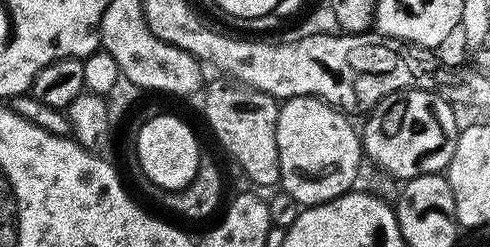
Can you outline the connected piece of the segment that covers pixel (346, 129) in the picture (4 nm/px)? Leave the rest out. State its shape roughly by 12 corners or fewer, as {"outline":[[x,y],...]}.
{"outline":[[319,97],[280,104],[282,192],[301,207],[352,188],[352,118]]}

